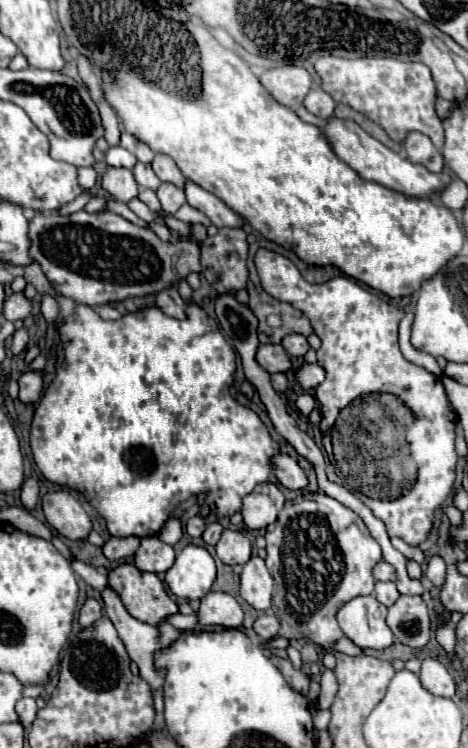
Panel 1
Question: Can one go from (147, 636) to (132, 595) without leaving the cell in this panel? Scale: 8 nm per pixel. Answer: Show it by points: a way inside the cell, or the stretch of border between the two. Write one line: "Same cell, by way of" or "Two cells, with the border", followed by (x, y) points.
Two cells, with the border (108, 584), (119, 594), (125, 609), (135, 619), (154, 626), (166, 622)

